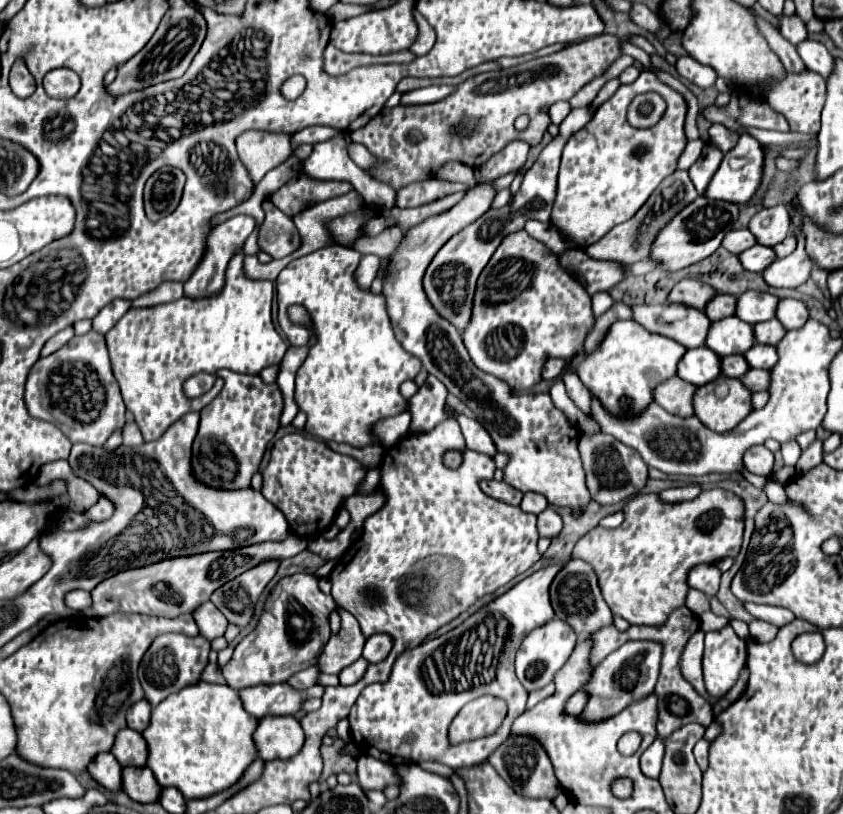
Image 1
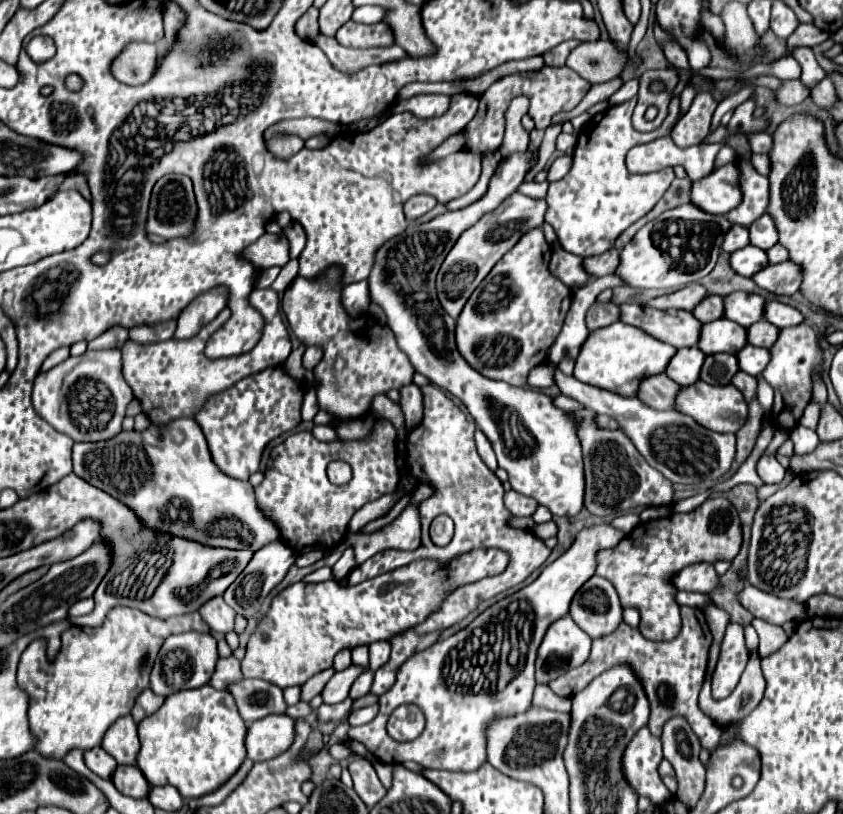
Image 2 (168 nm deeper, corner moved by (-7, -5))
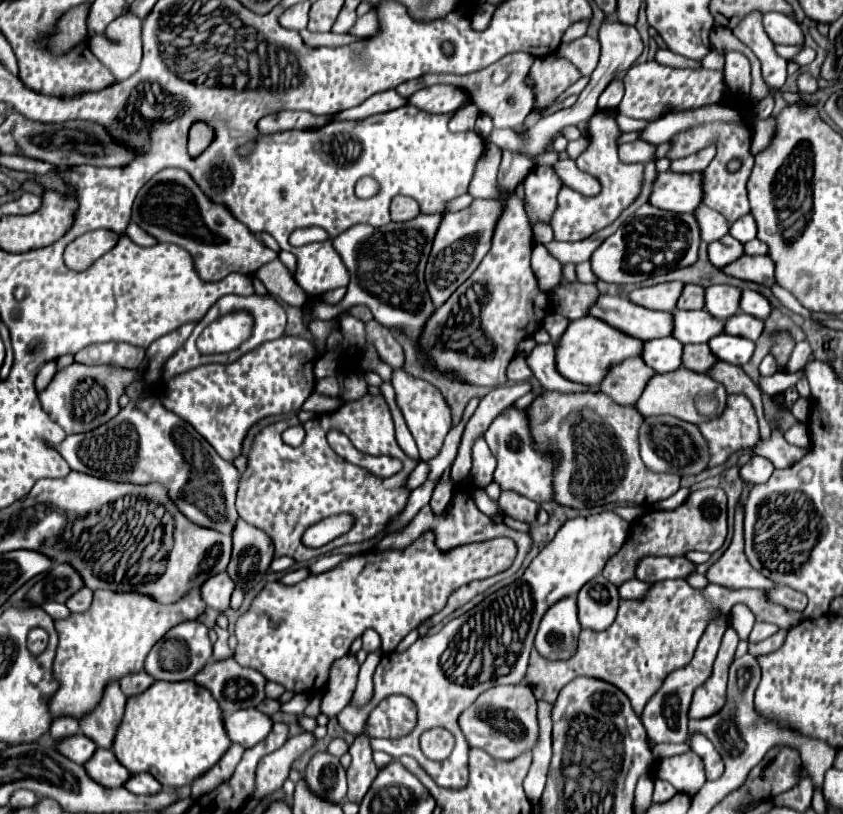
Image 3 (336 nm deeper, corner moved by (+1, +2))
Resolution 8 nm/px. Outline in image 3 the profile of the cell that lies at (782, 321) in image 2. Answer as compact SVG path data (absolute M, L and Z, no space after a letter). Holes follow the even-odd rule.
M744 289L742 295L740 295L740 311L764 321L766 315L770 315L772 307L770 307L770 303L764 295L760 295L756 291L750 291L750 289Z

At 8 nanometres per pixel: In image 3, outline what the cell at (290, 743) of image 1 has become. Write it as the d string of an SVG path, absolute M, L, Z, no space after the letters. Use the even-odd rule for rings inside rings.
M242 709L224 715L224 729L232 743L238 743L248 749L266 739L266 735L272 729L272 721L258 709Z

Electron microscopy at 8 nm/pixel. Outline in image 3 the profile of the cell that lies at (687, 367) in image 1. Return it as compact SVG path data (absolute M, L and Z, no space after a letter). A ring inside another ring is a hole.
M662 337L662 339L650 339L644 343L642 359L648 367L652 367L656 373L668 373L682 365L682 343L674 337Z

